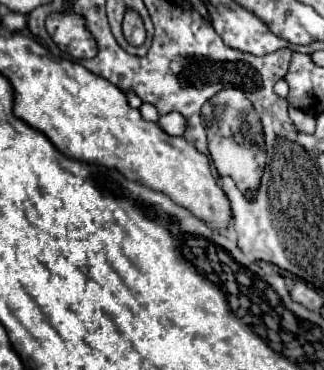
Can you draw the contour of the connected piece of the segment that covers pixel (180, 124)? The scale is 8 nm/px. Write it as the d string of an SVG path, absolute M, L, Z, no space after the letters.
M167 113L167 115L163 115L163 117L159 117L159 127L165 131L165 133L169 133L169 135L173 135L173 137L179 137L179 135L183 135L185 133L185 129L187 129L187 119L181 115L181 113Z

